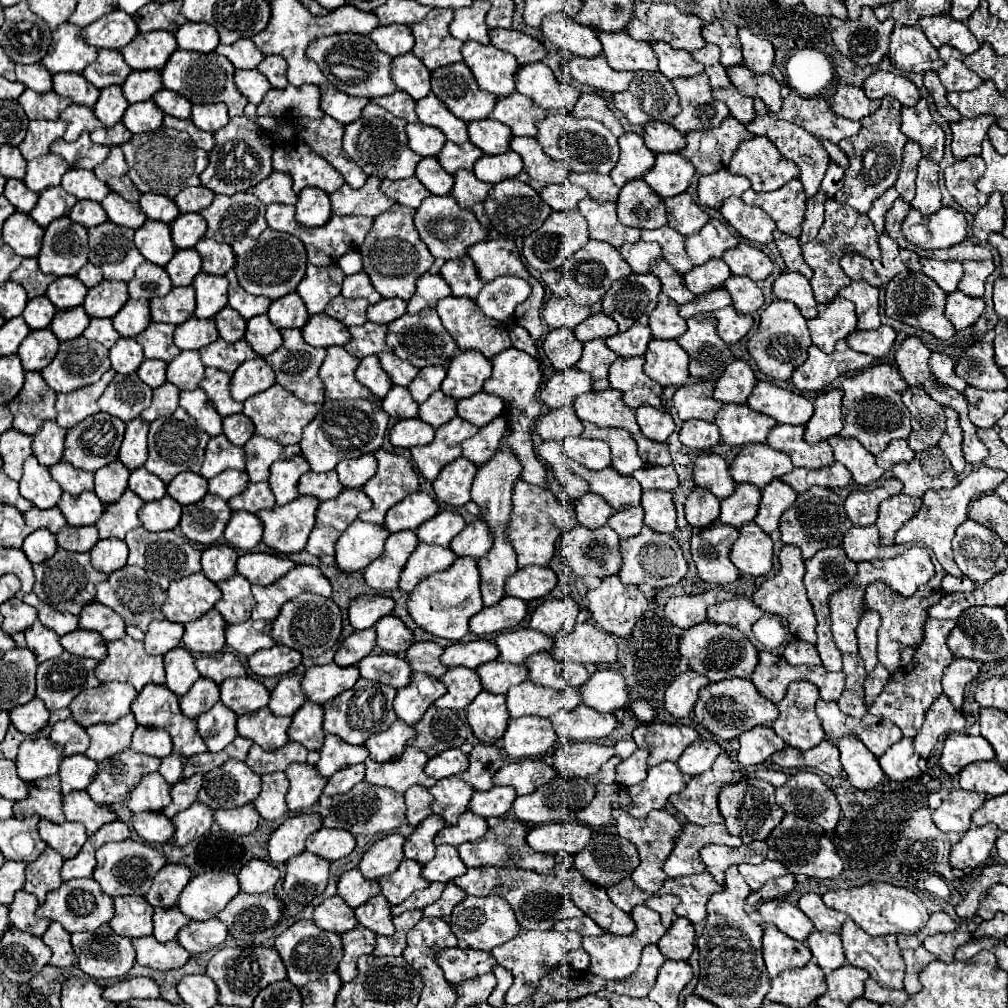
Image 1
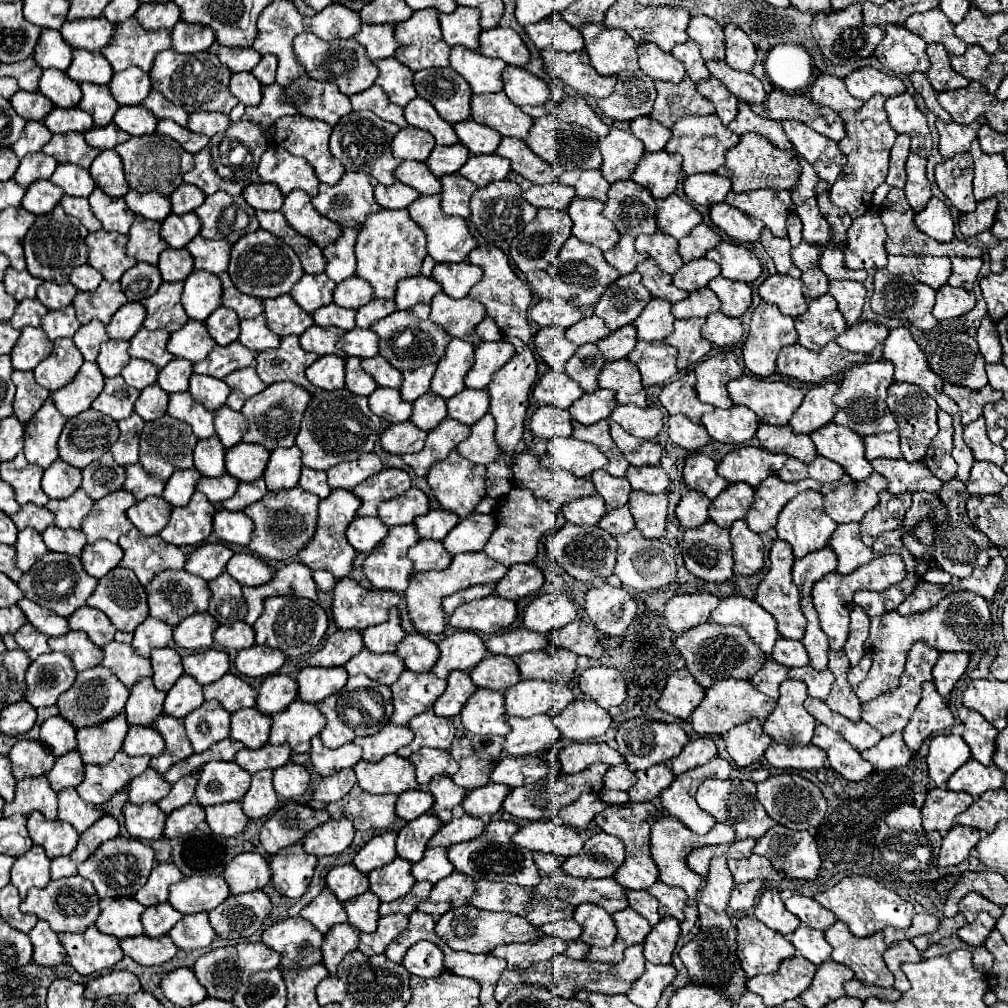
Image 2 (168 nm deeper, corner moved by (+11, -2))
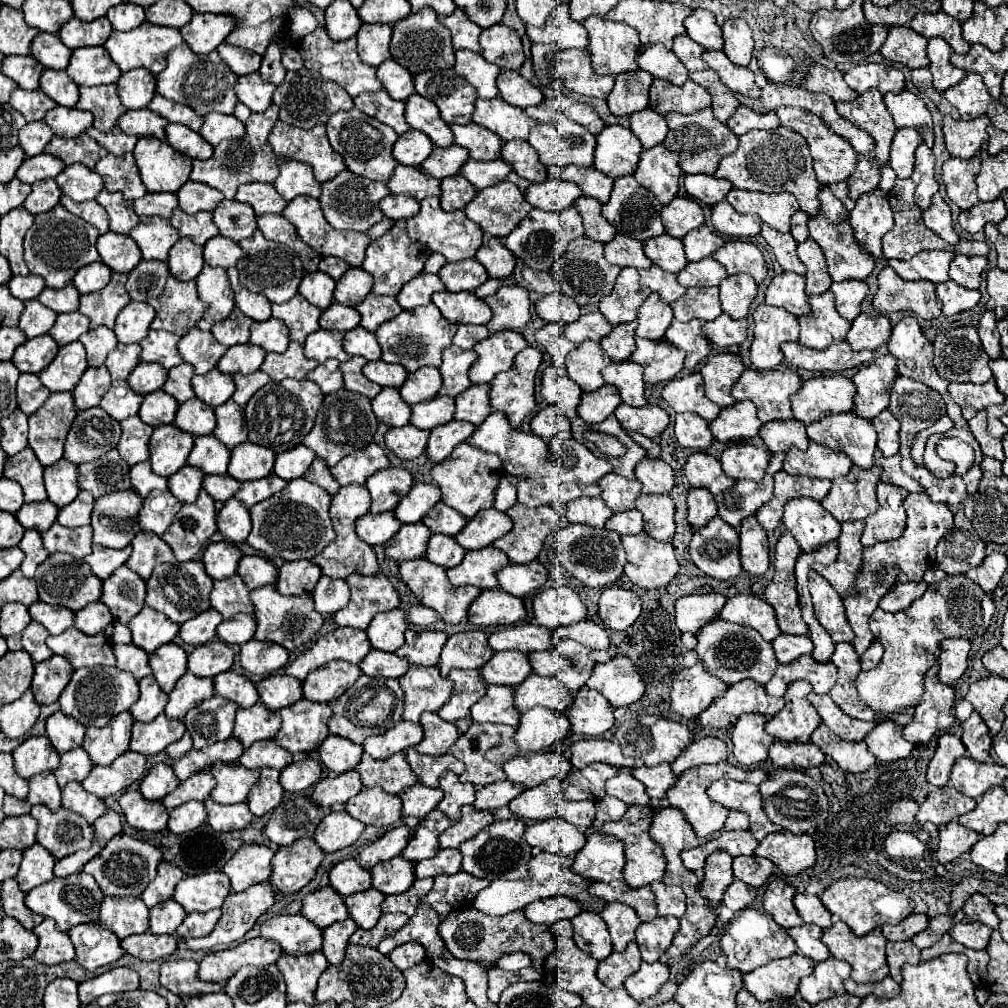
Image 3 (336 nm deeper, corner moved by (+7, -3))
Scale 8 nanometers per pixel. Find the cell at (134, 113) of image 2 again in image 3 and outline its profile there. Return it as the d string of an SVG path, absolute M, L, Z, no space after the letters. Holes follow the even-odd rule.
M135 109L135 111L127 111L121 115L121 119L117 121L119 129L135 135L135 137L157 137L157 139L165 139L165 125L167 121L161 119L157 113L149 111L149 109Z

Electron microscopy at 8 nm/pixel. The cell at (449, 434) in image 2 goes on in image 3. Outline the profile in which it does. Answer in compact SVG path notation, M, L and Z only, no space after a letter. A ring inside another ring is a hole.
M449 421L445 425L439 425L431 431L429 441L427 441L427 451L425 455L429 457L431 463L441 463L451 455L451 451L463 443L471 433L475 431L473 423L467 421Z

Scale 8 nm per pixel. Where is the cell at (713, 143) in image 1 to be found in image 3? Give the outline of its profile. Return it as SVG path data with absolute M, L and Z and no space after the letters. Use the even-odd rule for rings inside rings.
M711 107L695 111L695 113L689 113L689 115L669 113L669 115L665 115L665 119L669 123L669 133L667 133L663 145L669 151L679 153L679 157L681 157L679 165L681 165L683 173L687 173L687 175L693 175L693 173L715 175L715 171L719 167L719 161L737 151L739 139L733 135L733 131L729 131L729 127L725 123L721 123L713 115Z

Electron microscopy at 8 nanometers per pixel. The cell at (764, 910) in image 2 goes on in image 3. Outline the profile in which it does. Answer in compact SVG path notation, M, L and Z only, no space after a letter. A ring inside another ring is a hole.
M775 879L767 885L765 897L763 897L765 913L769 913L773 921L783 929L793 929L803 923L793 907L793 895L795 895L795 889L791 885Z

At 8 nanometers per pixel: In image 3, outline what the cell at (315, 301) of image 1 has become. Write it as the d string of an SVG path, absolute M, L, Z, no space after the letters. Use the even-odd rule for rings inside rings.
M321 271L307 273L299 285L299 295L303 295L311 305L319 309L327 309L333 303L335 281Z

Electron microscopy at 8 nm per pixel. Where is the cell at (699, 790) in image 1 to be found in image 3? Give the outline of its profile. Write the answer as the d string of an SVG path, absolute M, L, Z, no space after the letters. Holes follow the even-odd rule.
M727 761L717 763L717 765L699 765L699 767L687 769L687 771L679 777L679 781L667 791L669 805L683 811L685 819L693 825L697 837L707 837L707 839L711 839L717 831L723 829L723 823L725 823L725 819L727 819L727 811L725 811L721 805L713 803L713 801L707 797L707 787L709 787L713 781L723 779L723 777L729 777L729 779L735 779L735 781L751 781L751 783L755 783L755 785L761 785L761 783L767 779L767 773L765 773L763 769L759 769L759 767L755 767L755 769L741 769L741 767L739 767L739 769L737 769L737 767L733 767L731 763L727 763Z

